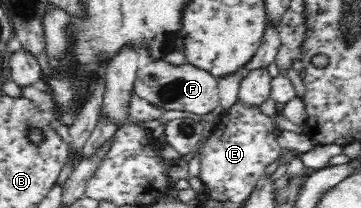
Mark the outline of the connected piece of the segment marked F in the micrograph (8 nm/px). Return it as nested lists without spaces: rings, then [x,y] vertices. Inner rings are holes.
[[[165,59],[153,60],[138,70],[134,94],[149,100],[165,111],[187,111],[199,115],[207,114],[219,102],[218,82],[211,72],[191,63],[172,64]]]

